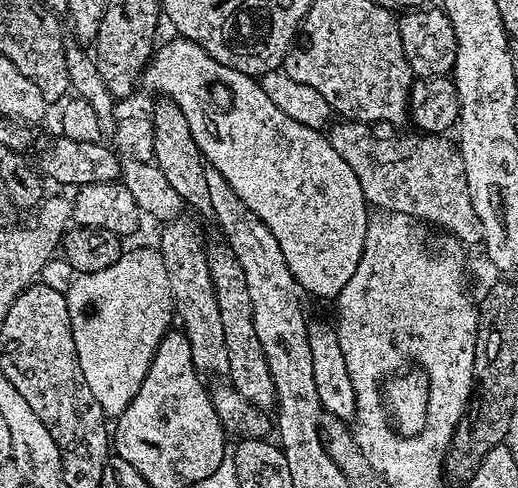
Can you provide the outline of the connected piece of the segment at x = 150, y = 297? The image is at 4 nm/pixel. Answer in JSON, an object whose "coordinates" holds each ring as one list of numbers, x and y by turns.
{"coordinates":[[127,248,120,255,120,259,116,259,116,263,73,279,75,281,71,283,70,289,65,290,65,295,76,343,76,355,80,359,80,371,84,371,84,383,88,383,96,403,100,403,107,418,116,419,128,407,128,403,132,403,136,391,140,391,140,383,144,383,144,375,148,375,148,367,156,355,156,347,171,328,170,320,175,320,174,296,168,283,168,267,164,267,164,259,157,248]]}

